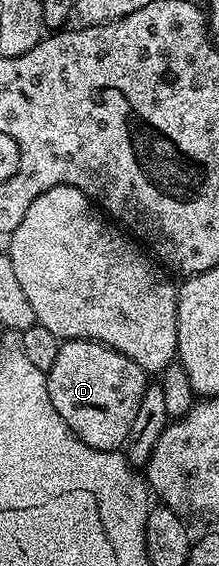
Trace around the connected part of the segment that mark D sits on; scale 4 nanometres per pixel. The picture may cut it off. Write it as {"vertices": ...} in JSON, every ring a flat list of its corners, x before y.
{"vertices":[[97,340,64,341,59,355,55,358,55,366,51,366,47,374,47,390,51,394,55,410,59,410,59,418,67,422,69,429,84,444,104,452,120,449,128,440,131,426,135,422,135,414,139,414,146,387,147,373,135,361,119,354,114,348,108,348,106,344,100,344]]}

